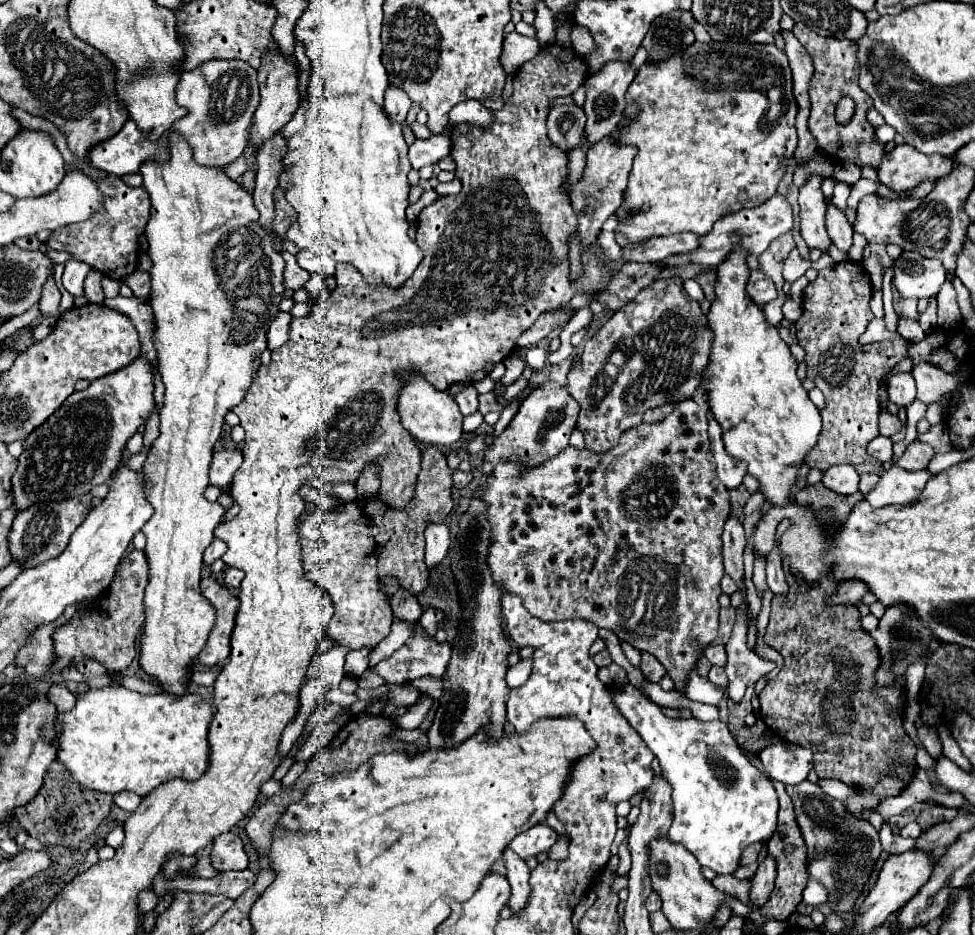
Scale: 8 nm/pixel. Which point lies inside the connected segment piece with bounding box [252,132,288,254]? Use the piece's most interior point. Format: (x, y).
(269, 160)

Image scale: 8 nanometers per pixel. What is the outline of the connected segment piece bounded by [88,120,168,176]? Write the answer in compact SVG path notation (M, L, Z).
M128 120L116 136L92 146L88 154L90 162L96 168L116 176L136 174L142 162L146 162L148 158L164 160L166 156L166 142L150 142L132 120Z

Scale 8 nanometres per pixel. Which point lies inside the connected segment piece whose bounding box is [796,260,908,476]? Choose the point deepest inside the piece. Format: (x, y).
(835, 307)

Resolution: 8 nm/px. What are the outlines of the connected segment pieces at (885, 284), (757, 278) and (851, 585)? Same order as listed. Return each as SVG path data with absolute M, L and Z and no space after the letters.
M894 263L886 270L882 279L882 294L883 294L883 306L884 306L884 321L886 327L895 332L898 325L898 316L893 308L892 297L892 279L894 275Z
M756 270L750 274L746 290L754 298L754 302L758 302L760 306L764 306L766 302L770 302L778 296L778 292L774 288L774 282L768 280L768 276L764 272L756 272Z
M848 580L842 582L836 590L836 594L832 594L830 598L826 598L826 604L856 604L864 594L868 592L868 586L860 580Z

